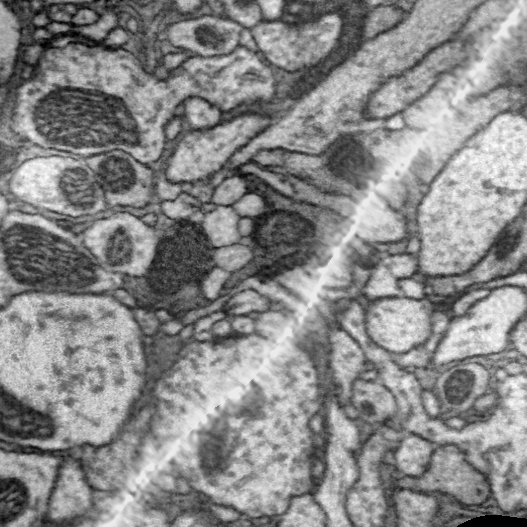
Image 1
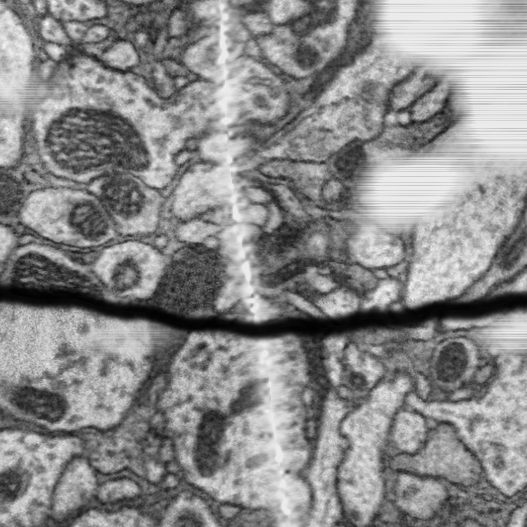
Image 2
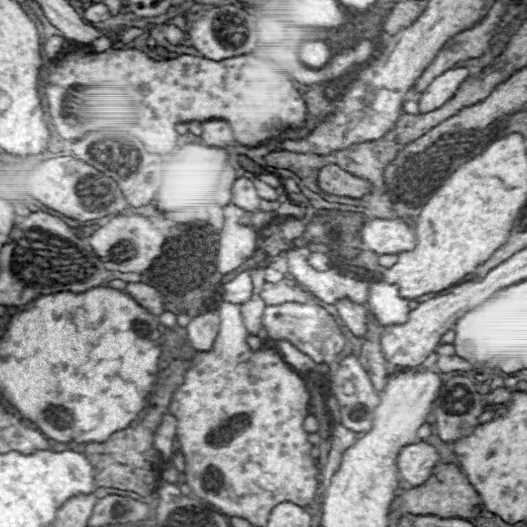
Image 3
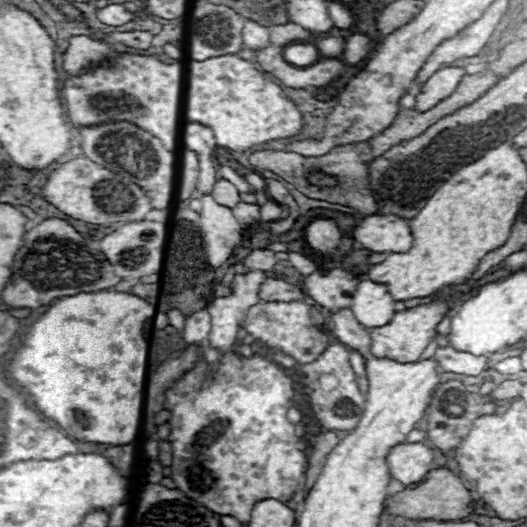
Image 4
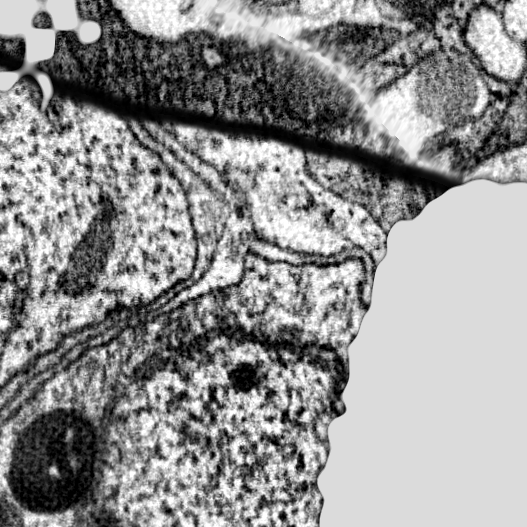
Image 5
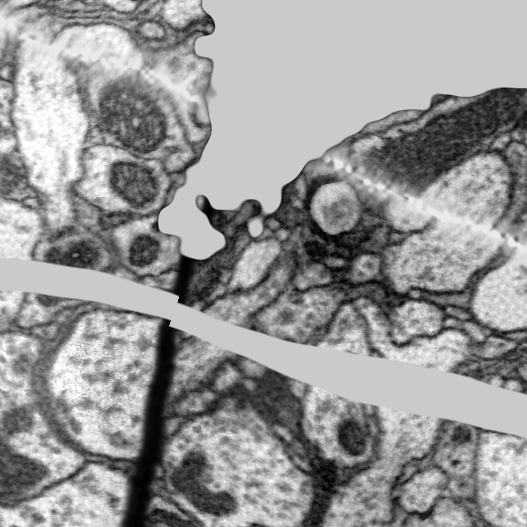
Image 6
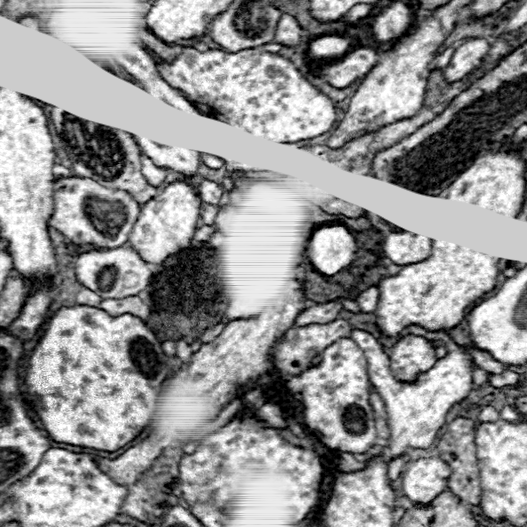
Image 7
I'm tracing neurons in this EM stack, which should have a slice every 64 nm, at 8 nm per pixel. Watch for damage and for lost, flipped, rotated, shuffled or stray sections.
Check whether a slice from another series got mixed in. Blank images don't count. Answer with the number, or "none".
5

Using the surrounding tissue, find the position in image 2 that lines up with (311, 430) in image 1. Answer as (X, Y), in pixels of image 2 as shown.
(302, 405)

